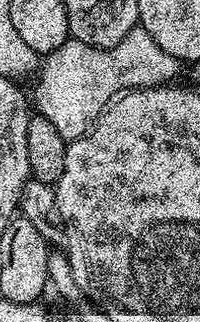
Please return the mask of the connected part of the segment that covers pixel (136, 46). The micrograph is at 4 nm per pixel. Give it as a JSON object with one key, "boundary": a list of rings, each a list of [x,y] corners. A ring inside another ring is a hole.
{"boundary":[[[136,25],[114,48],[94,48],[90,44],[63,42],[62,45],[43,59],[38,70],[40,79],[36,82],[36,98],[34,94],[35,113],[46,116],[54,129],[66,139],[80,138],[87,132],[89,126],[95,122],[104,107],[113,98],[130,90],[143,90],[146,86],[162,86],[173,81],[172,78],[179,70],[182,70],[182,63],[179,58],[170,56],[170,52],[162,52],[162,47],[151,38],[150,32],[146,32],[141,26]]]}

